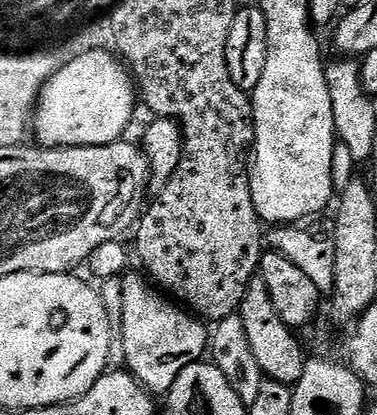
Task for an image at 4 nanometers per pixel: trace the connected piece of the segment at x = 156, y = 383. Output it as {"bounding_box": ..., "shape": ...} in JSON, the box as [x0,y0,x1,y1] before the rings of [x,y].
{"bounding_box":[121,271,210,394],"shape":[[[129,271],[122,279],[121,332],[126,344],[126,368],[149,392],[167,394],[186,366],[205,359],[210,348],[210,332],[195,315],[189,314],[137,272]]]}

